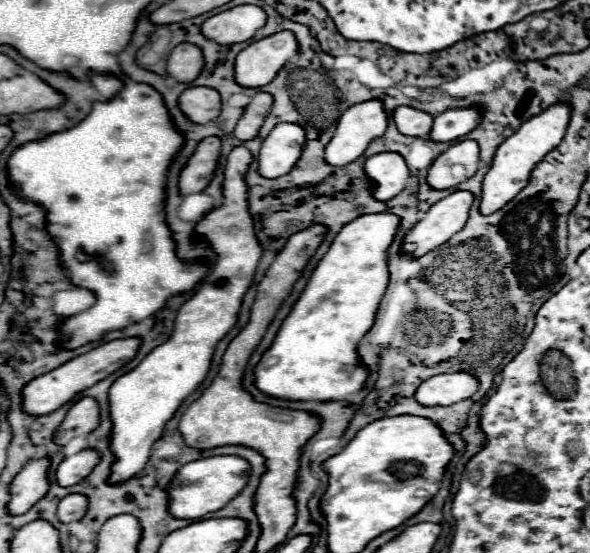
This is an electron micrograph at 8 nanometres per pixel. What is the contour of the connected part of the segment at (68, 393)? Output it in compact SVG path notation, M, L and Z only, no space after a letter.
M114 339L114 341L98 345L96 349L88 351L84 355L78 355L78 357L70 359L68 363L60 365L58 369L46 373L46 375L40 375L40 377L32 379L22 389L22 403L20 403L22 411L28 413L28 415L34 415L34 417L36 415L48 415L48 413L56 411L58 407L68 403L76 393L92 387L94 383L102 381L106 375L124 367L136 355L138 347L140 347L140 339Z

